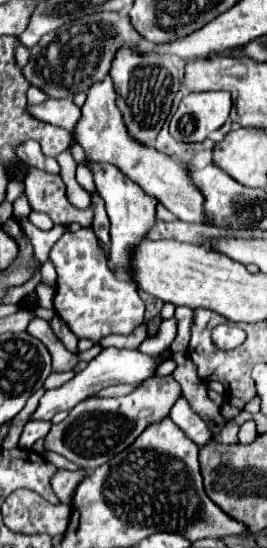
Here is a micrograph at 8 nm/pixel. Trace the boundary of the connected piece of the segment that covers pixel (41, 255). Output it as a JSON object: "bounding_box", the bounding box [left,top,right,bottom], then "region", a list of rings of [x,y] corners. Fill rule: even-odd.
{"bounding_box":[17,218,67,262],"region":[[[21,218],[17,220],[19,226],[27,232],[27,236],[33,245],[34,260],[37,262],[45,262],[53,244],[63,236],[63,232],[67,232],[67,226],[53,226],[51,232],[39,232],[31,222],[29,218]]]}

